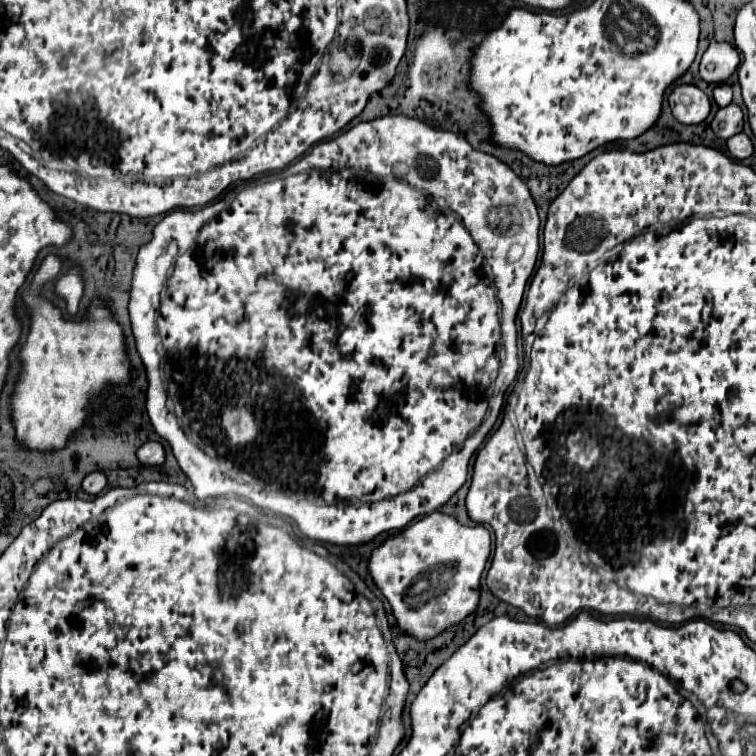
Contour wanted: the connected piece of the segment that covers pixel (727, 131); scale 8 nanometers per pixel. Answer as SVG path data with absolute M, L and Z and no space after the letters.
M728 104L728 106L720 108L716 112L710 128L722 140L728 140L730 136L742 132L742 110L740 110L740 106Z

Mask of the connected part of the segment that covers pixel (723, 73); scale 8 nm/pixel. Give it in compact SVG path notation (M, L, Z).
M710 42L708 50L704 52L702 62L700 62L700 76L706 82L720 84L720 82L728 80L728 76L736 70L738 64L740 64L738 50L732 44Z

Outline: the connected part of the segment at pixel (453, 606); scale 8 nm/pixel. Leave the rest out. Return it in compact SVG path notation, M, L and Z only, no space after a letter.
M432 512L388 536L368 558L368 572L392 606L396 626L420 642L454 628L480 602L480 580L490 558L490 532L482 524L460 524L454 516Z

